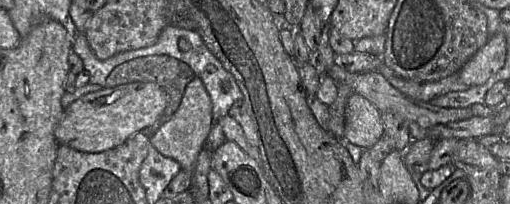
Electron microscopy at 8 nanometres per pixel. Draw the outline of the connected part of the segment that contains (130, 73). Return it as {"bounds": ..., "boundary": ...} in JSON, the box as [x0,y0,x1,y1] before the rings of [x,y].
{"bounds":[103,55,195,132],"boundary":[[[148,55],[137,57],[116,66],[107,76],[103,85],[105,88],[112,88],[132,82],[154,82],[159,85],[167,96],[167,104],[160,120],[148,130],[153,132],[162,123],[168,121],[178,109],[187,84],[195,77],[191,67],[174,57],[168,55]]]}

